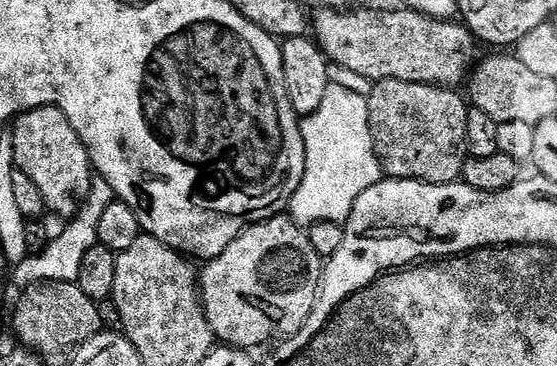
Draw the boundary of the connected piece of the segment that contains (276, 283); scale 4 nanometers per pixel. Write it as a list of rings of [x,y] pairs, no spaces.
[[[285,214],[270,216],[267,220],[258,220],[257,223],[244,228],[237,237],[232,240],[228,246],[217,256],[212,257],[208,261],[209,264],[199,276],[199,299],[201,307],[205,310],[205,317],[209,323],[210,330],[213,331],[214,337],[222,345],[240,350],[245,344],[254,344],[257,340],[262,340],[265,336],[269,336],[269,332],[273,332],[273,328],[278,330],[287,330],[292,327],[301,327],[307,322],[307,318],[313,309],[313,303],[317,301],[317,291],[321,285],[321,273],[323,271],[323,258],[319,254],[315,254],[315,246],[311,246],[308,231],[296,220]]]

